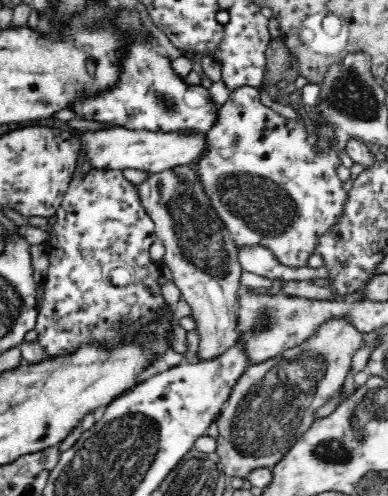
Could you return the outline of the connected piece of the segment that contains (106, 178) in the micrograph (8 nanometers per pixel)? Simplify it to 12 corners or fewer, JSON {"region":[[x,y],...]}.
{"region":[[121,170],[74,177],[48,231],[47,356],[167,308]]}

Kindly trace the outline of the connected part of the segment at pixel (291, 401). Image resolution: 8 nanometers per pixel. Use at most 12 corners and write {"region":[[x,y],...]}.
{"region":[[332,316],[250,364],[216,418],[227,476],[272,467],[344,384],[362,335]]}

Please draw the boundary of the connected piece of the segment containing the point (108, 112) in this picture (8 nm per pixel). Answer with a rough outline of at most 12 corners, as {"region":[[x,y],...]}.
{"region":[[134,41],[117,85],[72,105],[84,120],[130,130],[197,130],[218,116]]}

